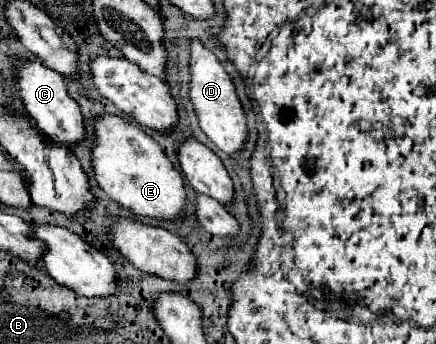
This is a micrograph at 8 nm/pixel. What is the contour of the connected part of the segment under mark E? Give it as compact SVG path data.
M97 115L93 119L93 143L89 151L95 179L113 201L143 217L161 221L175 221L183 217L185 187L181 175L175 171L153 137L149 137L135 123L121 115Z

